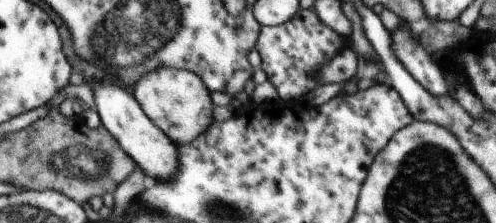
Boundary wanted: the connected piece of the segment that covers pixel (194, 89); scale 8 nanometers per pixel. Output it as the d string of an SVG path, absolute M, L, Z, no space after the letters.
M159 66L152 72L145 72L142 77L132 86L133 96L139 103L141 110L147 115L151 122L169 137L169 140L174 144L189 144L194 141L200 134L203 134L207 127L215 121L212 117L213 103L209 92L203 81L192 73L190 70L178 68L169 68Z

